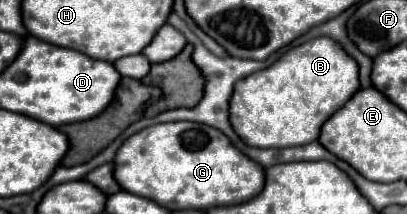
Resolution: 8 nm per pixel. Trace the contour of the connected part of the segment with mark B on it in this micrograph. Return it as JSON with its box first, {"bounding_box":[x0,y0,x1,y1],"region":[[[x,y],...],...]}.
{"bounding_box":[230,37,358,149],"region":[[[318,37],[286,51],[274,65],[234,83],[230,125],[250,147],[284,149],[318,139],[322,123],[358,91],[356,63],[330,37]]]}

